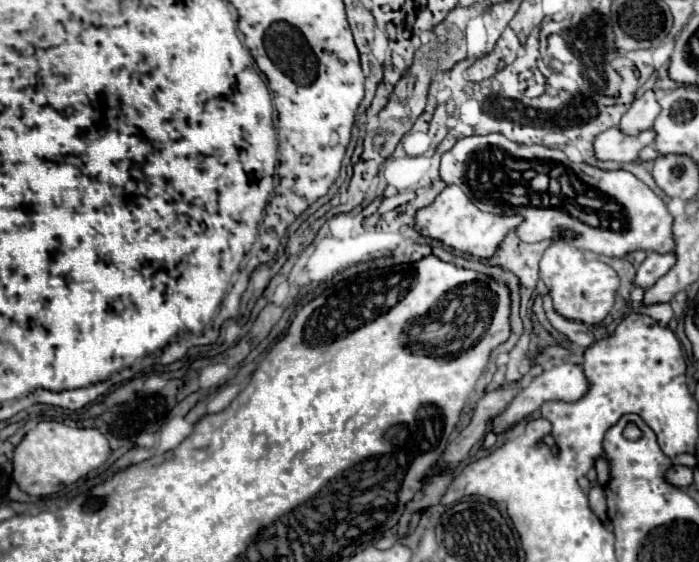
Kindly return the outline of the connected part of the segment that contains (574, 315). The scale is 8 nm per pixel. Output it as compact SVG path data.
M554 239L540 259L540 277L546 283L554 309L566 319L578 319L586 325L598 325L604 321L608 311L614 305L614 295L618 289L618 275L614 269L598 261L596 257L586 255L584 251L574 249L564 239Z

